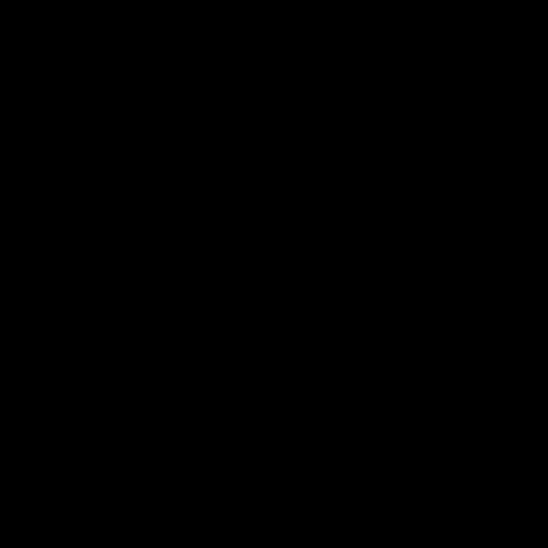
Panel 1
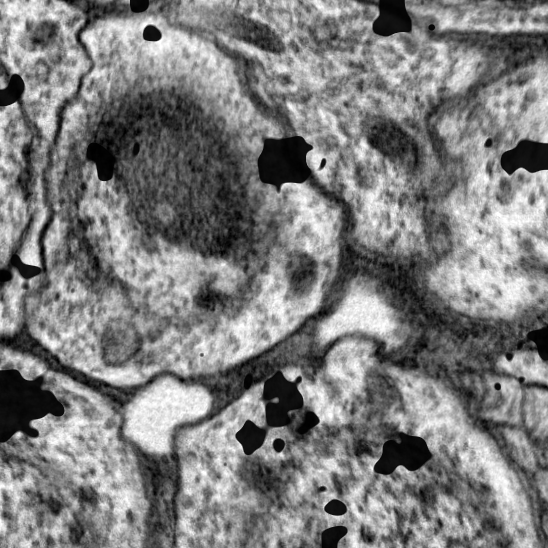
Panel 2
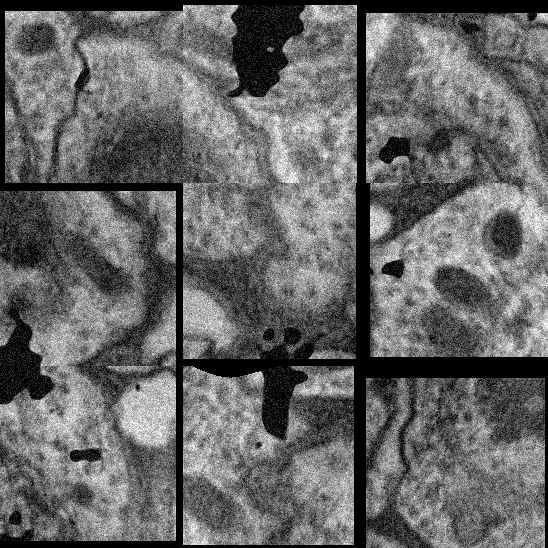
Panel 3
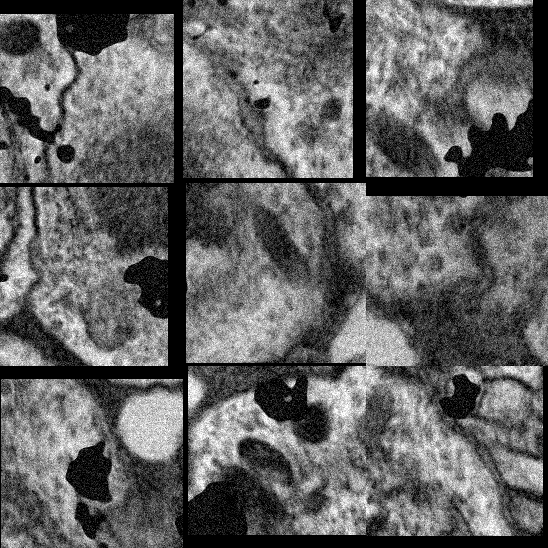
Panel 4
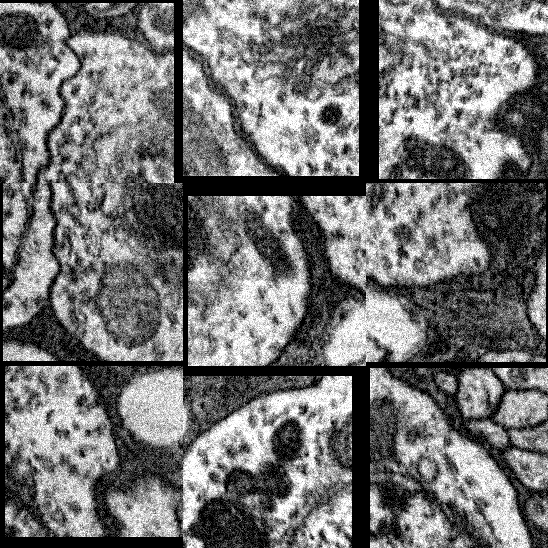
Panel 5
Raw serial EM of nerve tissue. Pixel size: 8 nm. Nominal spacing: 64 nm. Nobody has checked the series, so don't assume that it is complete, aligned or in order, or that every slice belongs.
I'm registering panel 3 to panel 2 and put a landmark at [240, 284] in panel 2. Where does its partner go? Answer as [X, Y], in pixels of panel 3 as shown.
[51, 295]

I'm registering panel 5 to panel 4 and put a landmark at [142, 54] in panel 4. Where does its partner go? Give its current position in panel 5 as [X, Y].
[137, 48]

